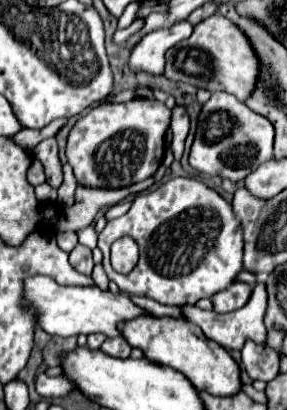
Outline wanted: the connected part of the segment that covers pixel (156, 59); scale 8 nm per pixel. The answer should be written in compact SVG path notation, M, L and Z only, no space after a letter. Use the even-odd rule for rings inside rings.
M182 20L172 28L158 28L156 32L148 32L140 44L132 50L130 66L134 72L150 72L150 74L164 74L164 54L168 48L178 44L180 40L192 34L192 24Z

